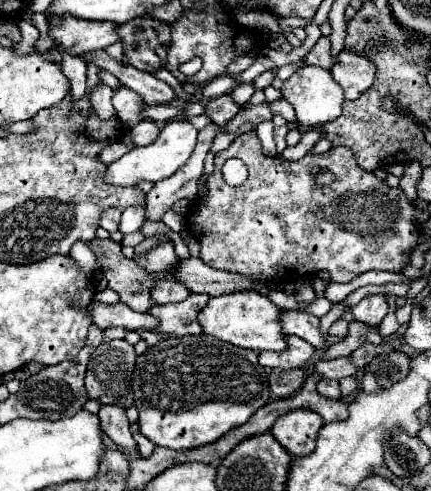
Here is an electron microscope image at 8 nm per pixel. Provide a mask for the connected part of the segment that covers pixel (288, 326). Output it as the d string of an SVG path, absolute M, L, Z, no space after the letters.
M284 309L280 311L280 327L284 335L296 335L312 343L316 349L324 349L326 341L320 333L320 319L296 309Z

